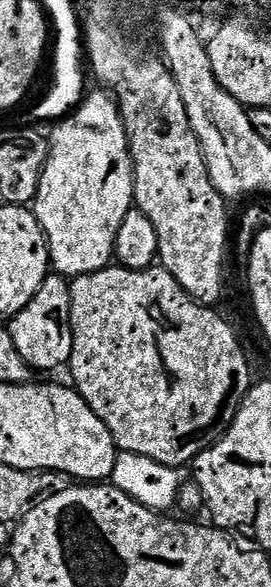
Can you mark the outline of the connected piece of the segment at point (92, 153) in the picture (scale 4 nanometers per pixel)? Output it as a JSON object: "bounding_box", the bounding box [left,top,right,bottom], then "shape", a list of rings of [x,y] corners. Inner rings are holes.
{"bounding_box":[33,91,135,279],"shape":[[[107,91],[100,92],[101,93],[88,92],[86,96],[79,101],[77,108],[74,110],[76,113],[73,114],[72,117],[70,117],[70,115],[64,116],[55,126],[60,125],[57,126],[52,133],[49,133],[47,162],[43,168],[39,190],[33,202],[35,218],[41,223],[45,235],[47,236],[47,246],[51,252],[51,269],[54,270],[58,276],[68,279],[74,279],[86,273],[96,273],[97,271],[108,268],[108,266],[112,264],[115,256],[117,233],[121,227],[121,223],[125,219],[125,215],[132,209],[135,200],[135,164],[131,162],[131,144],[127,141],[127,126],[123,123],[115,98]]]}

